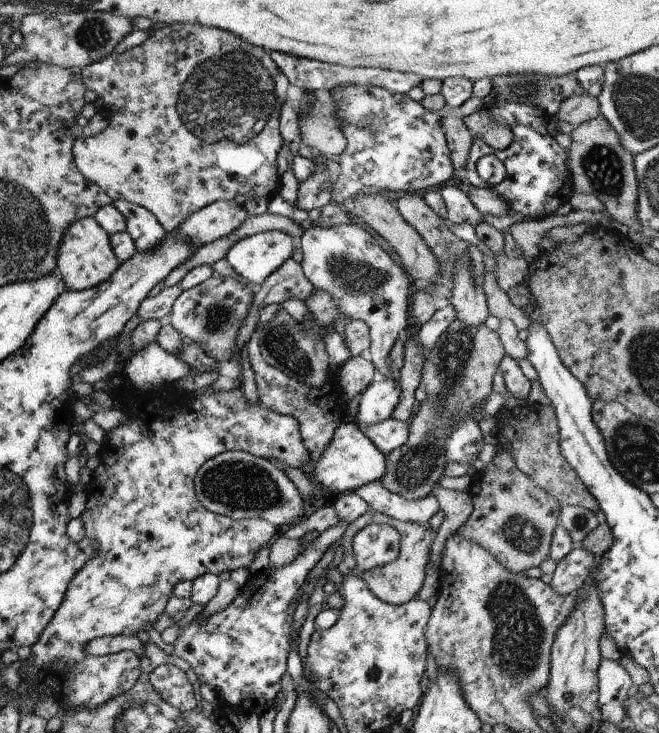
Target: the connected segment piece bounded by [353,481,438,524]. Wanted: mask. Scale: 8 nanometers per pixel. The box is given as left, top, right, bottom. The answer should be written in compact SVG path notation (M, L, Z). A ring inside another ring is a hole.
M379 481L364 484L353 492L366 502L369 509L398 521L425 524L438 510L438 502L433 492L422 499L408 501L390 493Z

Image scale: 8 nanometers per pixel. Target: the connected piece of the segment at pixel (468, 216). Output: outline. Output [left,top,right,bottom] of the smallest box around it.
[437,186,483,228]

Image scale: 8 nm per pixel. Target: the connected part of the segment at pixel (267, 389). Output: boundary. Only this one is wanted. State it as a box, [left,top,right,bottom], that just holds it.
[246,304,352,480]

